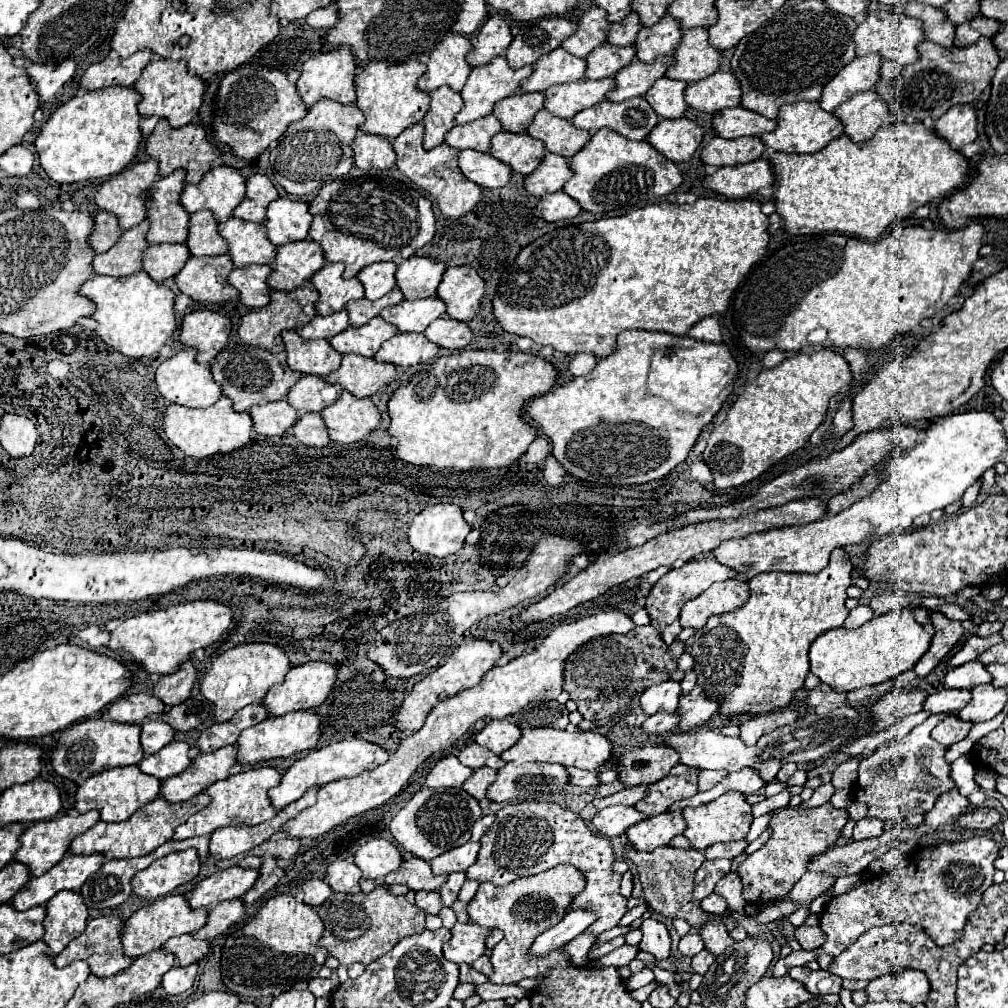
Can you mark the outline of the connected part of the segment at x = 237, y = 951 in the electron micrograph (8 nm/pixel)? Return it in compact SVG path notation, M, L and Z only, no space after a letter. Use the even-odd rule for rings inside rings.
M291 894L269 898L251 922L229 934L223 946L221 974L225 986L241 998L261 998L287 992L299 982L309 982L327 958L327 950L319 946L321 934L321 918L309 904L297 902Z

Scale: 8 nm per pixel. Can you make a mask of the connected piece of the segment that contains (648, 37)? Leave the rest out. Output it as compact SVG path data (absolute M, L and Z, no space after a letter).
M665 14L655 26L641 28L635 40L637 60L655 62L659 56L673 56L673 50L679 46L681 34L681 24L669 14Z

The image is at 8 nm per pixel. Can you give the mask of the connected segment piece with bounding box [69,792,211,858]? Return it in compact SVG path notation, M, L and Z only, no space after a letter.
M199 794L187 802L167 802L163 798L153 800L151 804L143 806L141 810L137 810L129 820L125 822L99 822L95 824L91 830L87 830L85 834L77 836L71 842L69 854L95 854L95 852L103 852L107 858L135 858L135 856L145 856L149 852L153 852L155 848L159 848L161 844L165 844L167 840L173 838L173 832L177 826L181 826L189 816L193 816L195 812L203 810L209 804L211 796L209 794Z

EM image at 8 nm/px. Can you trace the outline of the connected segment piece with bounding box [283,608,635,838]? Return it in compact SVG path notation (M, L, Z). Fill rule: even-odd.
M609 608L599 614L579 618L577 622L557 626L541 642L541 646L537 646L533 652L521 654L519 658L511 660L509 664L489 670L489 674L485 674L485 678L477 686L463 690L445 702L439 702L427 716L425 726L421 730L417 730L413 736L405 738L399 744L397 752L391 754L383 766L363 772L357 778L341 778L337 782L327 782L325 786L321 786L317 792L317 804L311 808L305 808L301 814L297 814L297 818L291 818L289 822L285 822L283 832L287 832L291 838L321 836L353 816L359 816L373 808L379 808L407 784L409 776L415 772L415 768L423 760L431 758L433 754L437 754L441 750L451 748L477 720L483 720L483 718L493 720L493 718L511 716L515 712L521 712L533 700L535 702L555 700L563 692L565 662L571 654L577 652L577 648L581 648L583 644L587 644L589 640L593 640L597 636L627 634L633 628L635 628L635 622L621 608Z

